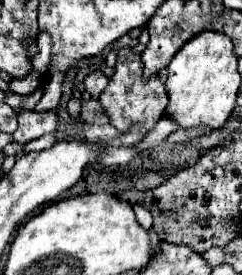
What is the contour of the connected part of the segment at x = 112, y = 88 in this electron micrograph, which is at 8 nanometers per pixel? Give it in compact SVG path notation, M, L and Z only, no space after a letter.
M130 46L120 48L118 50L118 60L116 60L116 66L114 66L114 74L110 76L108 86L100 94L100 104L110 118L110 124L118 132L128 132L132 122L146 124L142 128L152 130L152 126L160 120L160 116L166 110L168 94L166 94L166 86L164 86L164 78L162 78L164 74L152 74L150 78L144 78L142 68L144 66L142 66L140 54L134 54Z

